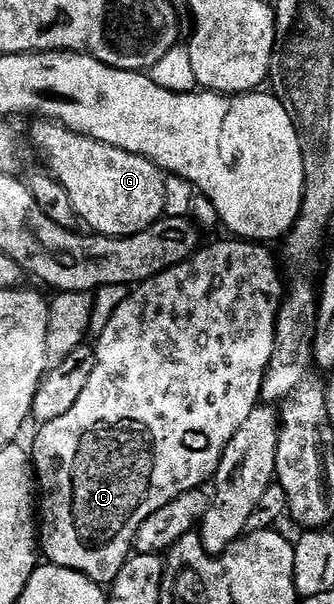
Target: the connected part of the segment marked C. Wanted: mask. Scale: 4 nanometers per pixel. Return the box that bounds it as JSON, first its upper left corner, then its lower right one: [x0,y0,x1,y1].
[29,239,285,586]

